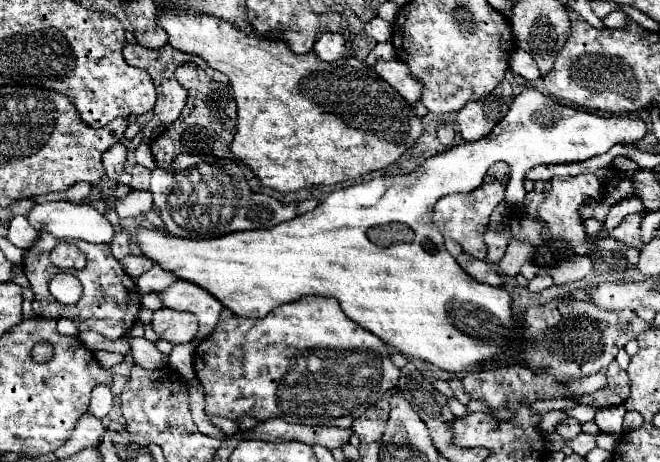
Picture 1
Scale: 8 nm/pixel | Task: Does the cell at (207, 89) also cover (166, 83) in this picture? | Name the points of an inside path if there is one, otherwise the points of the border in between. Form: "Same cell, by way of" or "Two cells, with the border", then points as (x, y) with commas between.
Two cells, with the border (170, 124), (180, 117), (187, 100), (186, 89), (176, 80), (176, 68), (186, 62), (195, 62), (204, 66)

